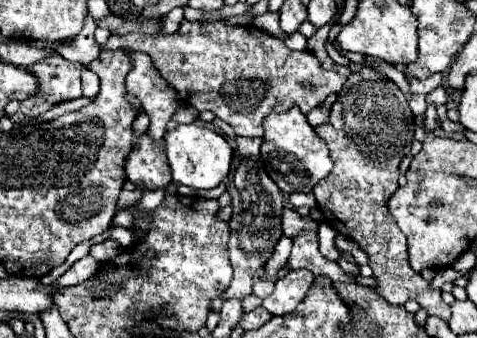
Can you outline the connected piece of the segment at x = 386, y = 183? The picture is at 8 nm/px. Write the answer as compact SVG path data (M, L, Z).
M369 67L351 73L333 105L329 123L315 129L327 143L335 167L331 175L321 179L313 189L313 195L325 221L333 225L337 233L351 237L369 255L375 279L373 291L377 291L377 295L396 306L415 299L429 315L447 321L449 305L443 303L441 293L431 289L419 273L411 271L403 231L395 227L395 219L391 219L387 211L387 199L399 187L399 161L403 159L403 151L405 155L411 151L415 115L401 89L379 75L381 73Z

